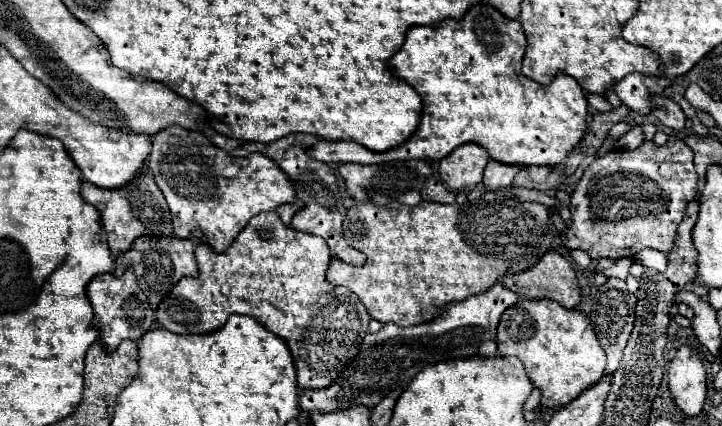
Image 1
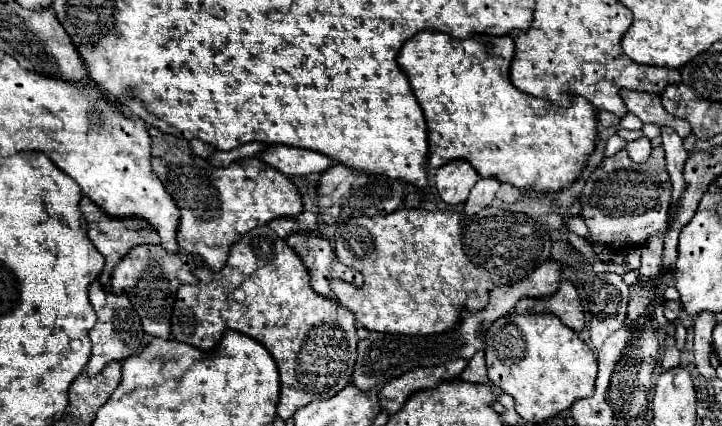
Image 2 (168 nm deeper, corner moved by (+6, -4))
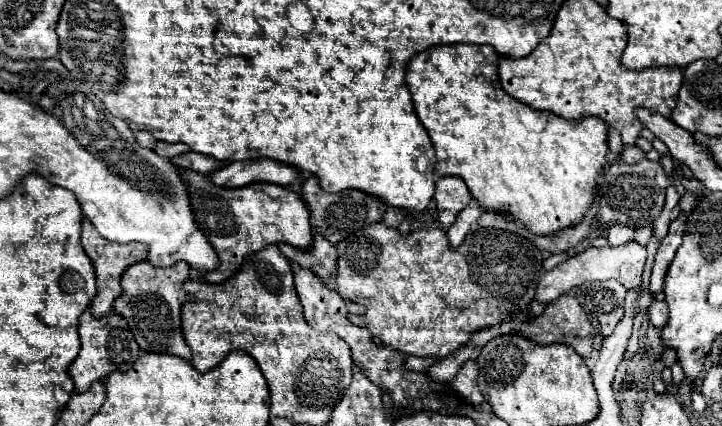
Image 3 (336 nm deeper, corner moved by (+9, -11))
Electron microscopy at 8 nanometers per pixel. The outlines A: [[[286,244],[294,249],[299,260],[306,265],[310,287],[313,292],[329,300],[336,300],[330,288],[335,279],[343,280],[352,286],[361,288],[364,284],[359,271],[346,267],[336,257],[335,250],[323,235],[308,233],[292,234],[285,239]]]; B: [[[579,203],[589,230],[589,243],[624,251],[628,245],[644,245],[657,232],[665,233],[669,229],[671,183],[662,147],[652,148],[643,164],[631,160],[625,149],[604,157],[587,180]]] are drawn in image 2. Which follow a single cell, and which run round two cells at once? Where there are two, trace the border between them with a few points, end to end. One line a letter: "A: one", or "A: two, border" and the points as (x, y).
A: one
B: one

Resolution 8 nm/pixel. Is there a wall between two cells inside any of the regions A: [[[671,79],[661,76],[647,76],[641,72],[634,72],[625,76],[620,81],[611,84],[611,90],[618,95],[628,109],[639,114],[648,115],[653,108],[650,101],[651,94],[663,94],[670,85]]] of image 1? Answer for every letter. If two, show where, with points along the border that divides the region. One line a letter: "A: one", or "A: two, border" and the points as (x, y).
A: one

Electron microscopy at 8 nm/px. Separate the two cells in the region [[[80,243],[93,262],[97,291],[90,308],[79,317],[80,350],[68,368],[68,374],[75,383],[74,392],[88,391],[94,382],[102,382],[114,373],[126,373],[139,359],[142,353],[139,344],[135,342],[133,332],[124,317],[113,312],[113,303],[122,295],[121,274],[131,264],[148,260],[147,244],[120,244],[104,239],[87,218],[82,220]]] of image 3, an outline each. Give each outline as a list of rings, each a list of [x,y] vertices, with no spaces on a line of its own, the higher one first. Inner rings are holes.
[[[87,218],[82,220],[82,233],[80,243],[87,253],[88,258],[91,258],[93,267],[96,273],[96,295],[90,303],[91,314],[94,317],[101,318],[113,310],[113,303],[122,295],[122,288],[120,285],[121,274],[138,261],[148,260],[148,247],[147,244],[134,242],[130,244],[120,244],[104,239],[99,235],[99,232],[92,226],[91,221]]]
[[[90,308],[79,317],[80,350],[75,361],[68,368],[72,382],[75,383],[74,392],[88,391],[94,382],[102,382],[114,373],[126,373],[134,366],[142,351],[135,342],[133,332],[127,321],[111,310],[101,318],[94,317]]]

